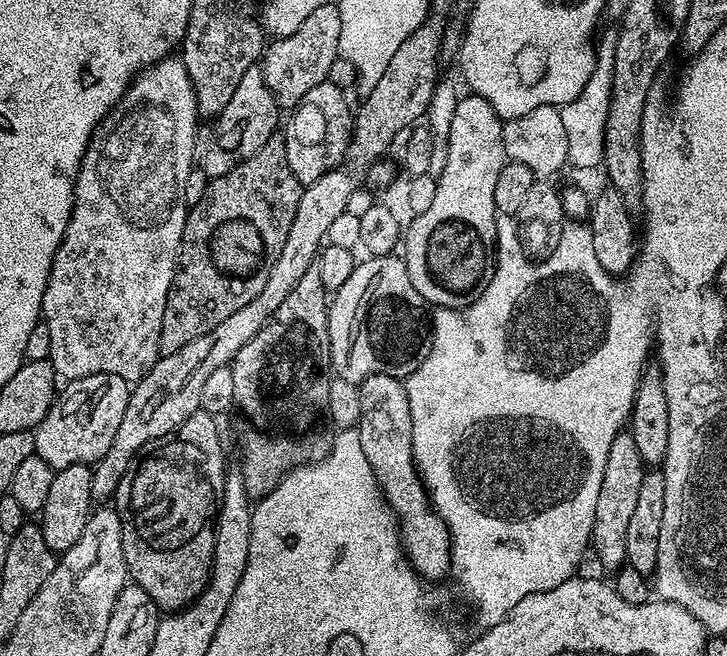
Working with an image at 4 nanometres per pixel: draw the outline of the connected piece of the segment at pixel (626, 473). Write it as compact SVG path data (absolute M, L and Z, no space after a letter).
M621 434L616 436L614 442L610 442L610 454L606 458L606 474L602 478L602 490L598 490L598 506L594 506L594 522L592 523L592 535L590 537L590 552L596 555L596 560L604 568L619 570L626 564L626 530L630 527L630 518L638 503L638 490L642 490L642 478L646 471L646 466L642 462L642 454L638 454L638 446L634 444L634 438L631 434Z

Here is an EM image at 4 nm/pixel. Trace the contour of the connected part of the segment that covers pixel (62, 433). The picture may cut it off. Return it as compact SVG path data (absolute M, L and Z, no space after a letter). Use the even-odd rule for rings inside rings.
M90 374L81 380L73 380L68 389L59 393L52 408L34 430L35 455L42 458L53 470L79 464L95 465L110 450L114 434L126 414L130 395L129 381L118 378L118 374Z

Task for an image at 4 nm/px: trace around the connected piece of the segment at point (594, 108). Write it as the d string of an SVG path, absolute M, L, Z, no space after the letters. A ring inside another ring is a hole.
M615 45L608 46L597 51L596 66L590 79L583 87L579 98L571 100L563 105L559 111L568 135L568 162L572 167L580 170L598 168L604 159L605 152L605 127L609 118L609 106L612 102L614 57L617 54Z

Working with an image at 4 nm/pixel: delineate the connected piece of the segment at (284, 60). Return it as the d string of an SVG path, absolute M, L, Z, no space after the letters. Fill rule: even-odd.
M335 3L319 6L292 34L277 36L265 47L262 71L266 86L274 94L281 109L291 110L314 86L328 80L330 70L340 56L342 18Z

